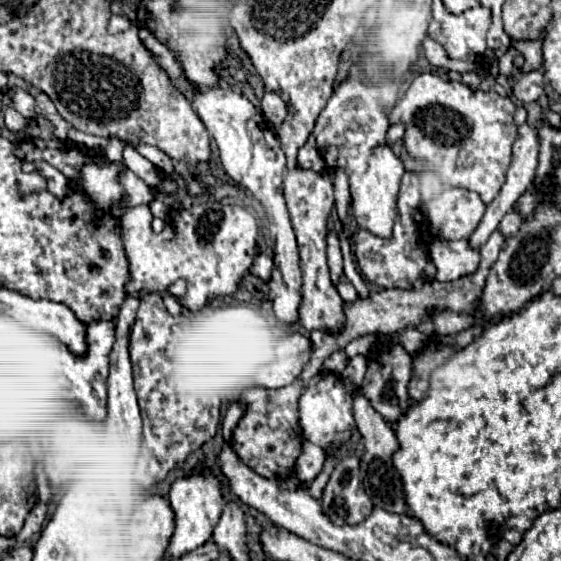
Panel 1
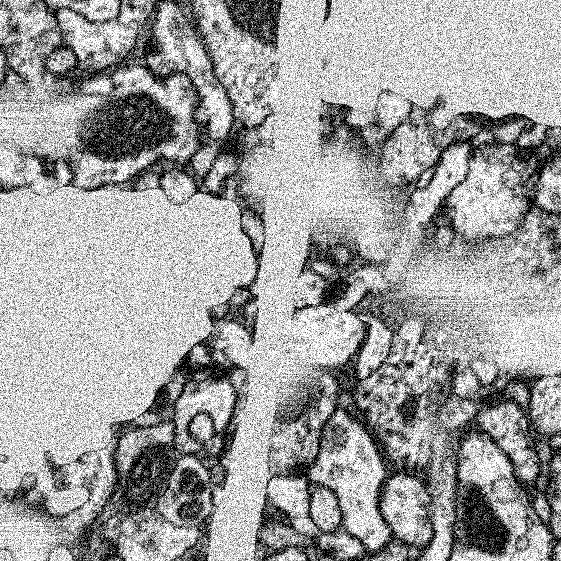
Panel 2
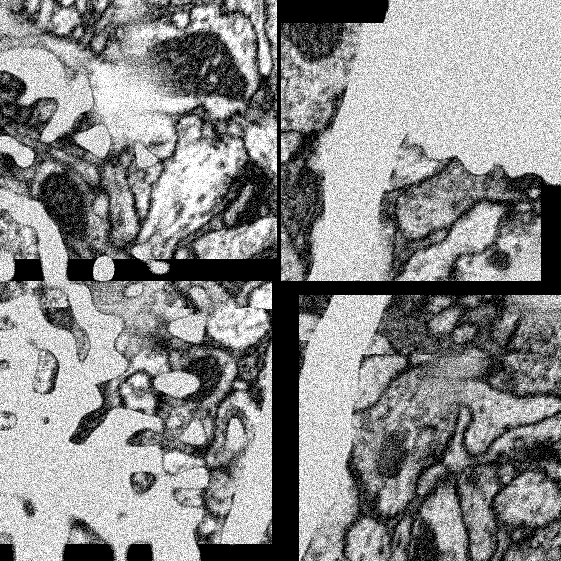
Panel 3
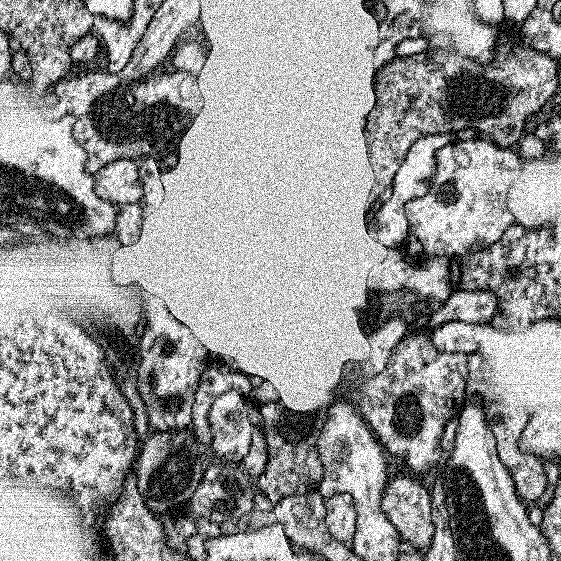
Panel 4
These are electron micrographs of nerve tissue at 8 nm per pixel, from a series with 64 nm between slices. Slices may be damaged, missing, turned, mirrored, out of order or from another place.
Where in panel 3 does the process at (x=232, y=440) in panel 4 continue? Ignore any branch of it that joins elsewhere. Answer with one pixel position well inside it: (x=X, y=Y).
(x=140, y=406)

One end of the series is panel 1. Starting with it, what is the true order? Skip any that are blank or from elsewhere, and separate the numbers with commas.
1, 2, 3, 4

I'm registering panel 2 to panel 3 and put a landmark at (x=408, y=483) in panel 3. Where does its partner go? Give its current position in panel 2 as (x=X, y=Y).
(x=432, y=423)

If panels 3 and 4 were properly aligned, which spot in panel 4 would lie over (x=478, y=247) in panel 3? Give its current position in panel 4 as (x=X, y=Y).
(x=424, y=192)

